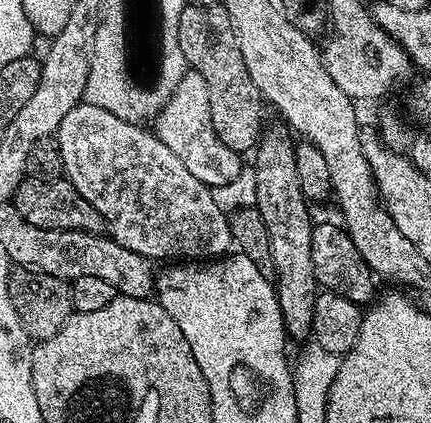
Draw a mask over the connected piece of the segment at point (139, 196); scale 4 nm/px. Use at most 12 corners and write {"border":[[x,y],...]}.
{"border":[[81,102],[66,179],[152,262],[222,257],[228,213],[154,131]]}

